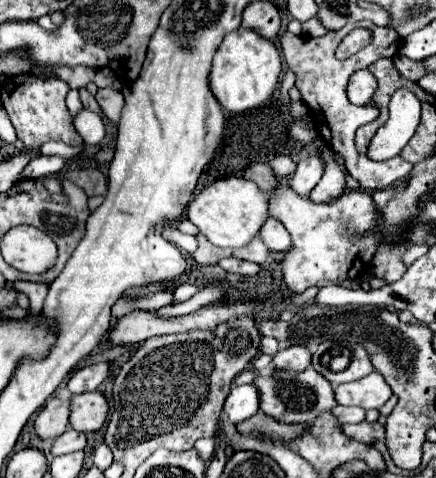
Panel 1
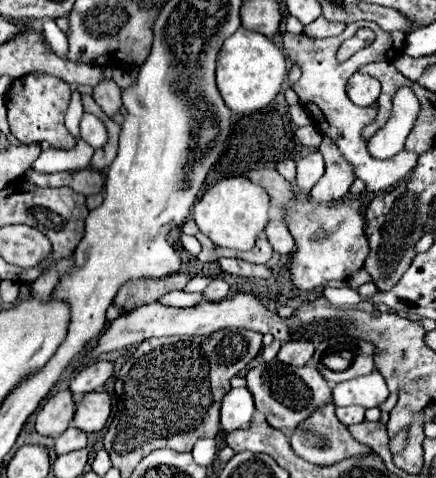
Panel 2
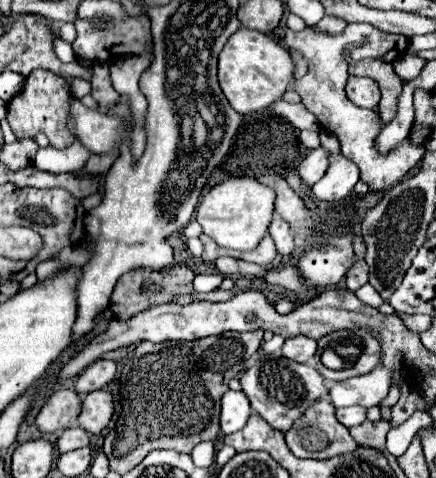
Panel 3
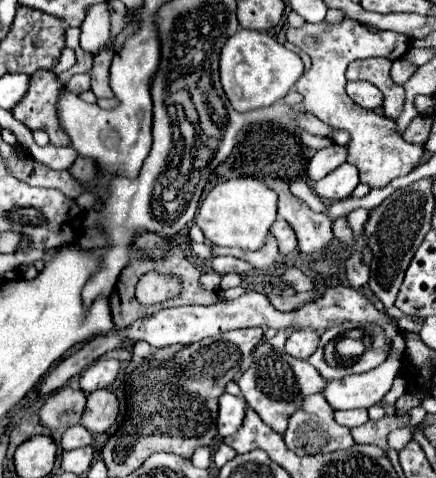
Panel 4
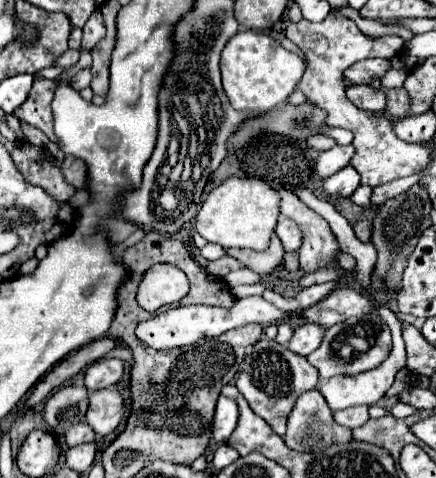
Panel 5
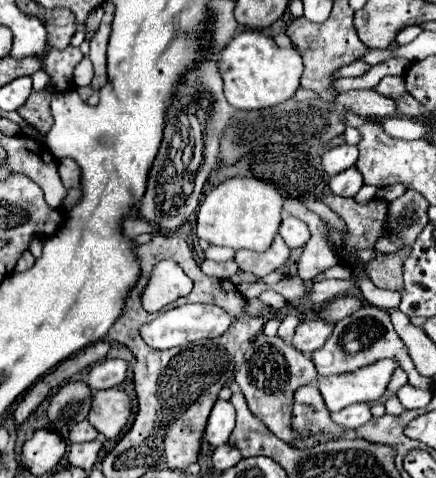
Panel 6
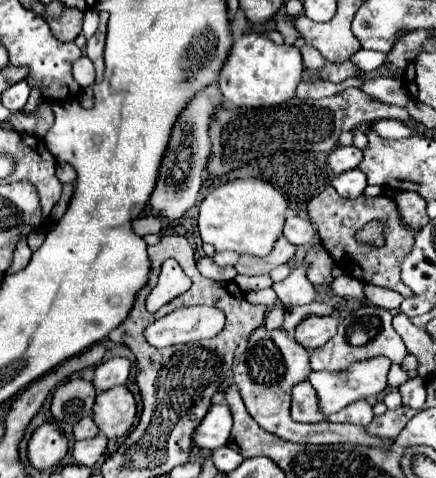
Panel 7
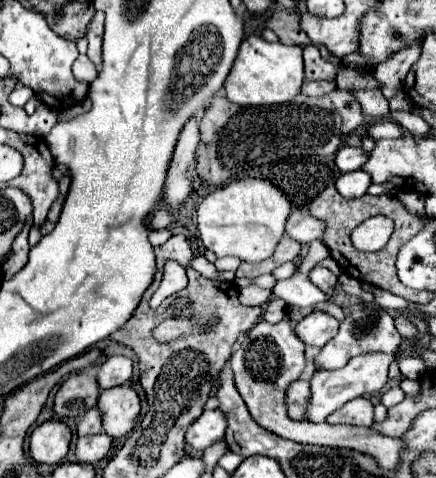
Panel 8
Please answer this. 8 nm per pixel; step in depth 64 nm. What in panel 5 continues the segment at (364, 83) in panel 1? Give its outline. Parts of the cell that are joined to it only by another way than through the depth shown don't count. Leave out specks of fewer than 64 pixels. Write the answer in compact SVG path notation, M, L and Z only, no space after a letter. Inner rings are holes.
M352 86L346 90L346 96L348 100L362 108L362 110L370 110L370 112L384 112L386 110L386 94L382 90L376 90L376 88L370 88L370 86Z

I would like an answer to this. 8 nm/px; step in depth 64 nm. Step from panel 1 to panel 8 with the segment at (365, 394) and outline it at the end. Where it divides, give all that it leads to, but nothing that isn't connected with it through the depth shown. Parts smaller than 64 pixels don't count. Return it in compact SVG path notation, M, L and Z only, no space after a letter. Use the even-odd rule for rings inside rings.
M368 352L364 356L352 358L344 368L340 370L322 370L316 372L310 380L310 398L308 398L308 412L304 414L304 420L308 422L324 422L326 416L330 416L334 410L344 406L348 400L358 398L362 394L378 392L386 380L388 380L388 366L394 360L394 356L388 356L386 352Z

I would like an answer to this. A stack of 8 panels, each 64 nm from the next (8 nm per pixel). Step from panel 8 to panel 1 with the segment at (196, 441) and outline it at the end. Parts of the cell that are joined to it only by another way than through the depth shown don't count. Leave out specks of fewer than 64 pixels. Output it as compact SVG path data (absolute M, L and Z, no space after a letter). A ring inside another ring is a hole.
M252 384L246 386L232 386L232 392L228 394L224 402L224 416L222 420L236 426L248 418L252 418L258 412L258 392Z

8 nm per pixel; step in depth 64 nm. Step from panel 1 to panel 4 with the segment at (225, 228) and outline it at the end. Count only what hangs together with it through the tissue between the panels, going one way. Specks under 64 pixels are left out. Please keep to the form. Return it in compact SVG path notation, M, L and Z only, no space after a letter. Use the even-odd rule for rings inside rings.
M242 176L230 178L216 184L204 198L196 224L204 232L206 240L216 246L236 246L242 250L258 250L264 246L264 240L276 220L276 202L278 196L262 180Z

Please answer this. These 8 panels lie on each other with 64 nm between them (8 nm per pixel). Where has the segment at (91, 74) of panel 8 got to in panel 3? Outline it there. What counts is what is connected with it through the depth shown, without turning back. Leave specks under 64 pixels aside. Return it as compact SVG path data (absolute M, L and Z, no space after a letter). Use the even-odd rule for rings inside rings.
M74 78L74 80L70 80L70 92L74 98L80 100L82 96L90 94L90 82L86 82L84 78Z

